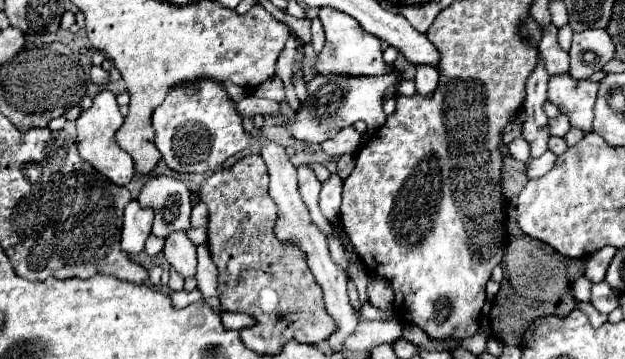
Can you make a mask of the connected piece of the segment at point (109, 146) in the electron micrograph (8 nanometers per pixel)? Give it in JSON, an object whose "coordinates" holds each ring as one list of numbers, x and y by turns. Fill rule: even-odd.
{"coordinates":[[101,91,89,109,85,109,77,119,77,145,79,155,91,163,99,173,103,173,107,179,111,179,115,185,127,185,133,175,135,167,131,157,115,143,115,131,123,125,123,115,119,111,119,105,115,101,115,95,111,91]]}

